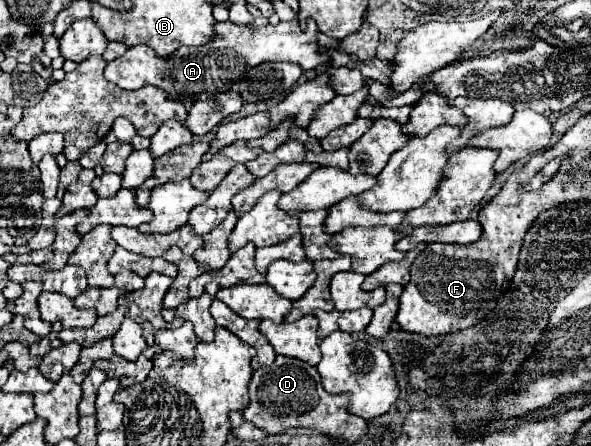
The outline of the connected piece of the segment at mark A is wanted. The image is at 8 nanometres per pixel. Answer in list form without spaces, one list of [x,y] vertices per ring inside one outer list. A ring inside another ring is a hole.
[[[297,19],[293,21],[281,21],[277,25],[267,25],[267,27],[261,27],[261,29],[247,29],[247,27],[241,27],[241,25],[235,25],[231,21],[221,21],[215,25],[215,33],[217,37],[201,47],[179,47],[171,57],[159,57],[155,55],[153,49],[149,49],[147,45],[133,45],[129,47],[129,51],[123,55],[123,57],[117,57],[115,61],[111,61],[105,69],[105,79],[119,85],[121,89],[141,89],[145,85],[155,85],[155,87],[161,87],[169,93],[171,99],[175,101],[181,101],[187,109],[193,107],[195,101],[205,101],[205,99],[211,99],[219,93],[225,93],[229,91],[241,77],[245,71],[249,71],[251,67],[255,67],[257,63],[265,63],[265,61],[289,61],[289,63],[299,63],[305,71],[313,71],[325,63],[331,61],[331,57],[327,53],[321,51],[321,47],[317,45],[317,25],[312,21],[314,25],[308,25],[307,30],[303,31],[297,23]]]

